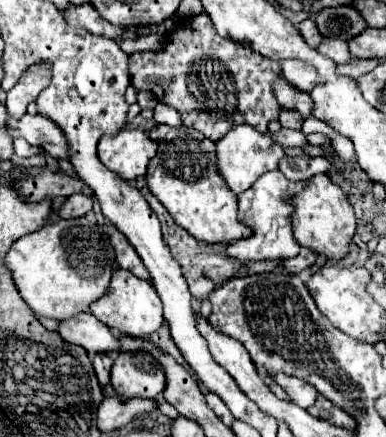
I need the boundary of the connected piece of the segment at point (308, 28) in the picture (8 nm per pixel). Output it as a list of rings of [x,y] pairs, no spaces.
[[[306,19],[304,23],[298,25],[298,29],[302,31],[302,37],[306,39],[306,43],[310,43],[310,47],[318,47],[318,43],[322,43],[322,35],[316,29],[316,23],[312,19]]]

